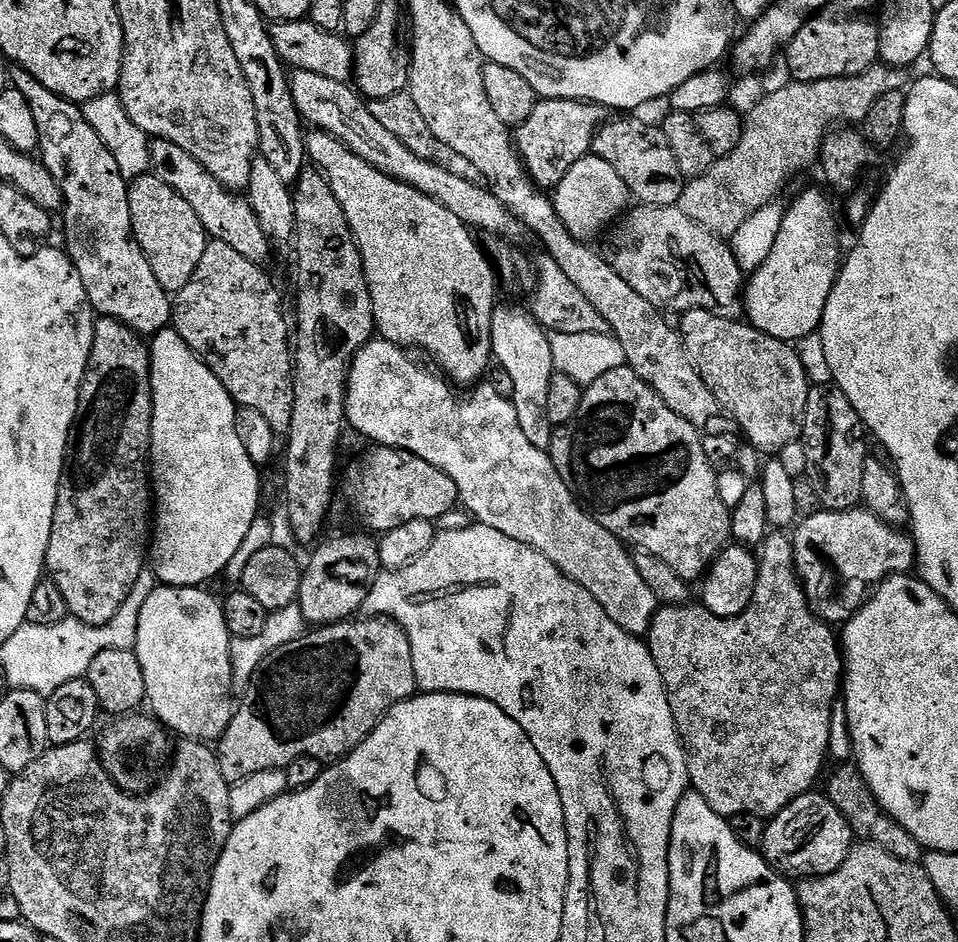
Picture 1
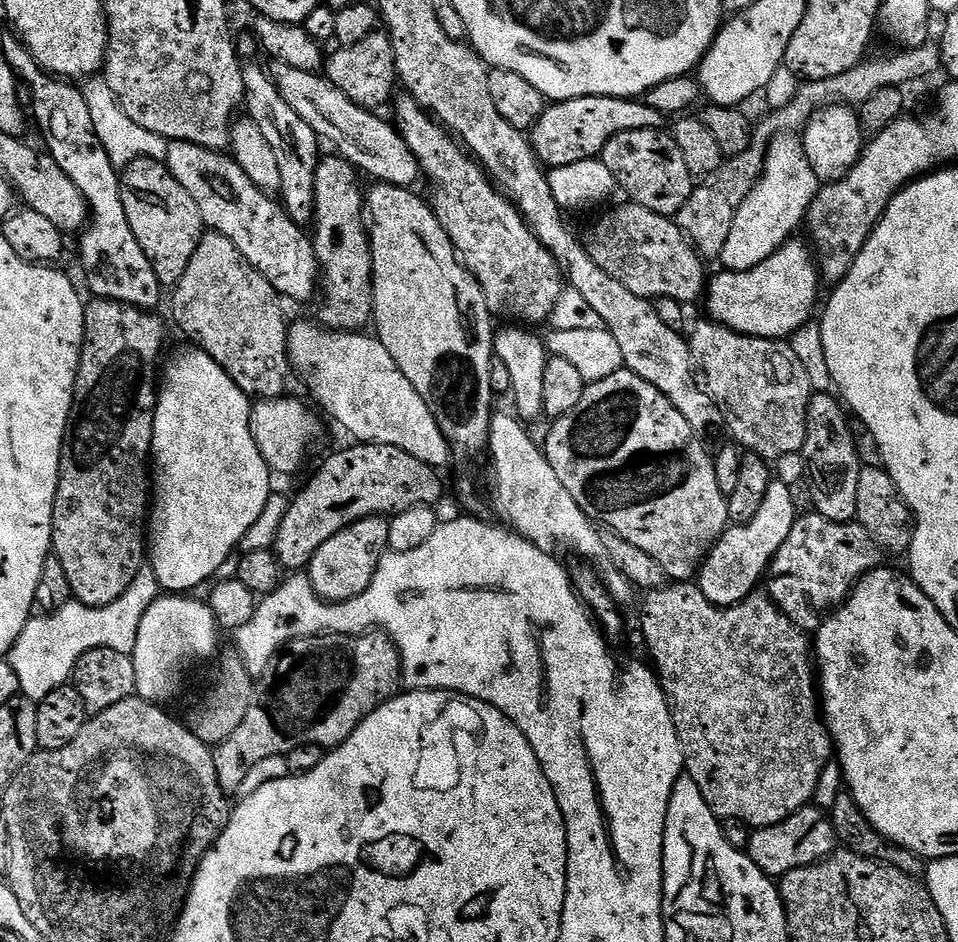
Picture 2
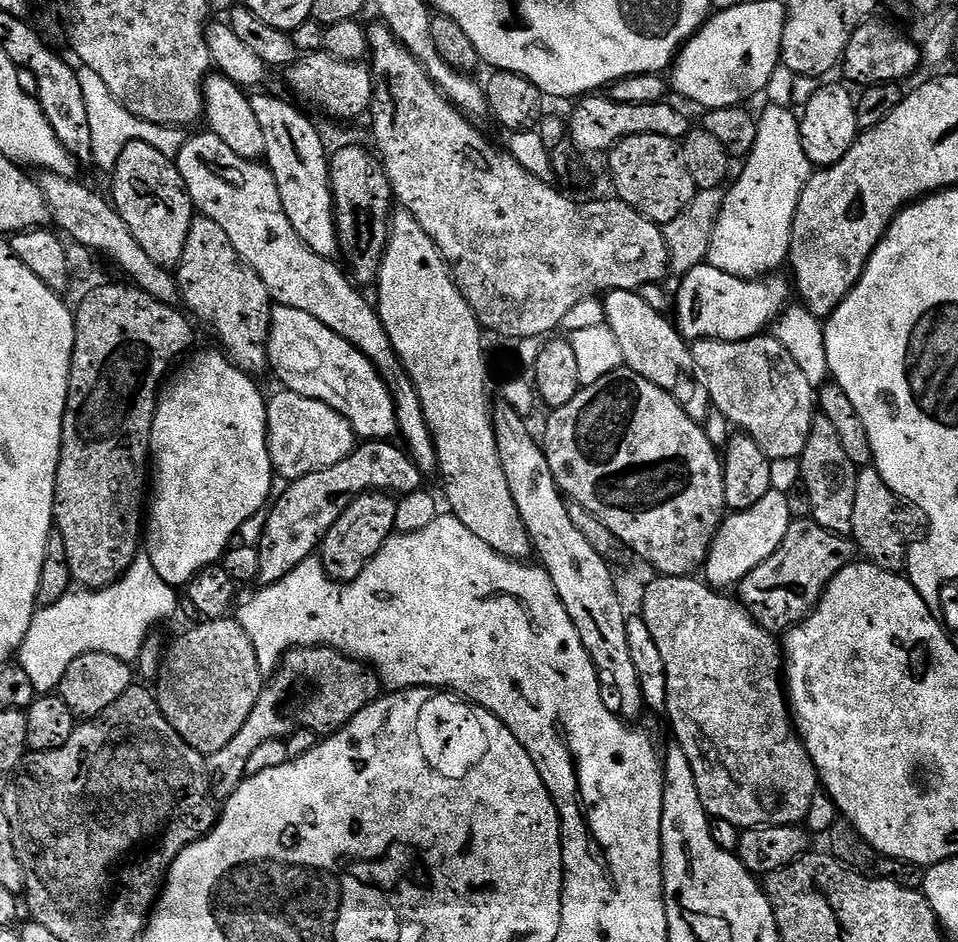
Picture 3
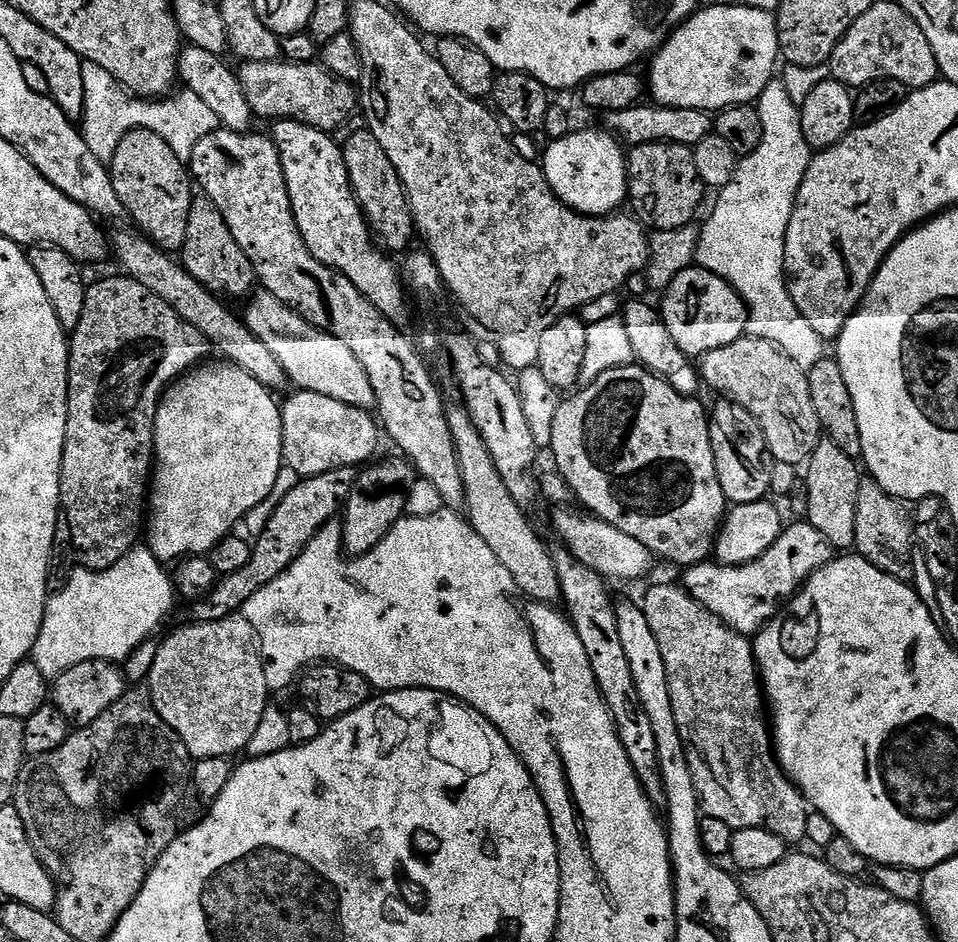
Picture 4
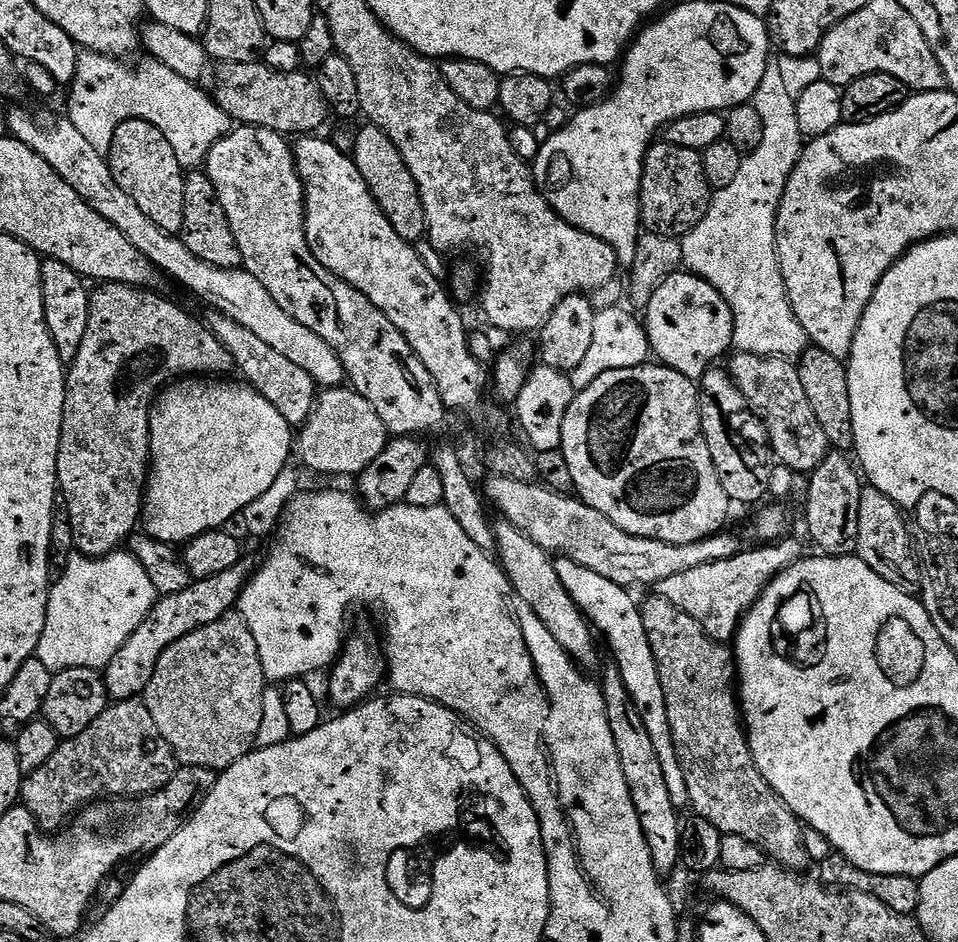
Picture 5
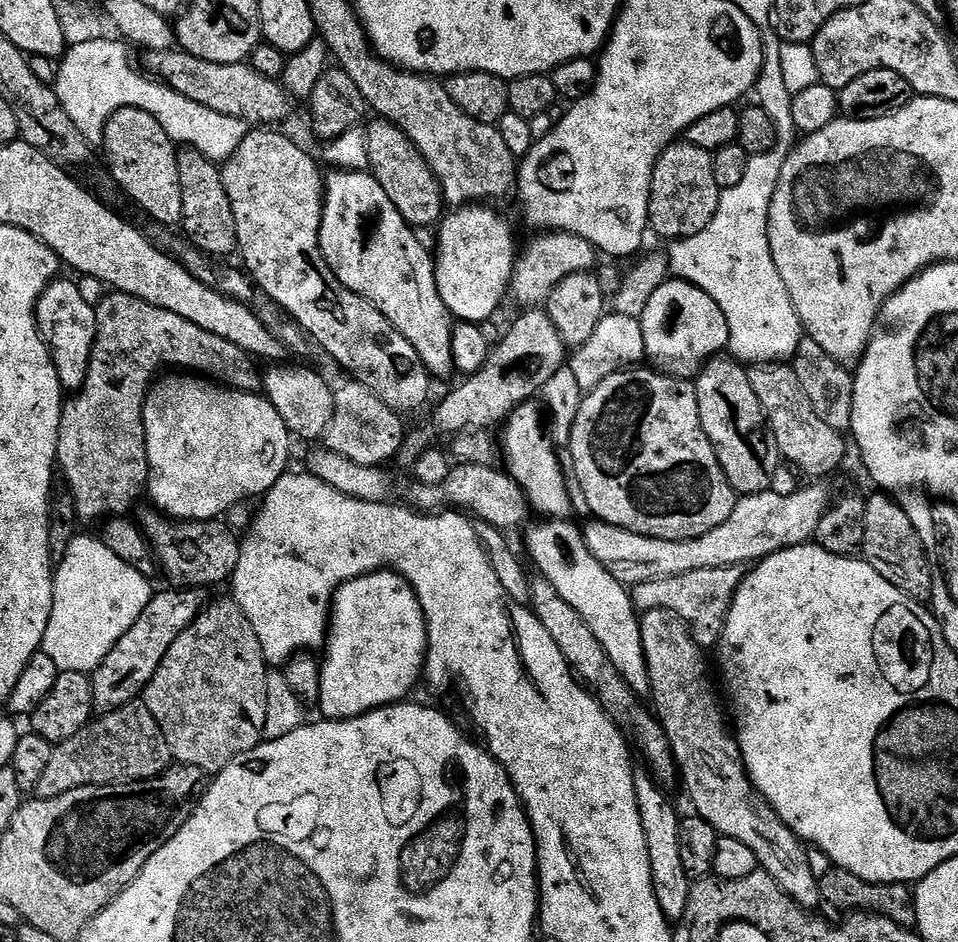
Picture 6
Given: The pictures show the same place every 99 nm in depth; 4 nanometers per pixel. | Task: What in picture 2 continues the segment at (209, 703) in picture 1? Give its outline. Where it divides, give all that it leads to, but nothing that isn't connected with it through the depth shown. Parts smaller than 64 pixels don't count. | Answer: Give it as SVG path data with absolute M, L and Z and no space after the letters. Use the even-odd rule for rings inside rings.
M164 594L152 603L146 614L142 614L142 626L138 626L138 642L134 642L134 650L130 655L134 662L136 695L152 704L167 705L167 700L172 700L179 694L180 687L184 684L184 671L199 660L208 660L212 655L217 655L218 625L214 614L203 599L191 600L192 598L188 594Z

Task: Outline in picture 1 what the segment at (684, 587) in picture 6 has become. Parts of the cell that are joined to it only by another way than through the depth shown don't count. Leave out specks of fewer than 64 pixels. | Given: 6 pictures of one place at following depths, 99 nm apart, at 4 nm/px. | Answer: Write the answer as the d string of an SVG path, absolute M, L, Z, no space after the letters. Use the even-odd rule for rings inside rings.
M860 506L851 508L849 512L821 510L812 517L801 519L795 525L791 538L796 559L796 575L800 578L808 605L814 610L816 617L829 626L847 624L874 589L888 577L908 574L916 568L916 541L911 535L905 531L902 533L902 530L897 530Z

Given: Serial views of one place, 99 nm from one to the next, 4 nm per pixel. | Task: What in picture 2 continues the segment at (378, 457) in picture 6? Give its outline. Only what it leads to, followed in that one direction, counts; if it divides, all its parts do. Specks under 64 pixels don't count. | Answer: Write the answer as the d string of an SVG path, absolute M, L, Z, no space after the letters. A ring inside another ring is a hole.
M277 398L275 400L256 400L252 406L250 430L258 450L268 467L277 477L288 476L304 464L308 451L320 436L320 420L300 400Z

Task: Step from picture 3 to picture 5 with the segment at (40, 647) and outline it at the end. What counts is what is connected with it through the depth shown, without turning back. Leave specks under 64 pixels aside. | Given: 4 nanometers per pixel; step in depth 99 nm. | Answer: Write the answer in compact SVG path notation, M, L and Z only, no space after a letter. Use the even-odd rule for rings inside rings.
M127 550L108 556L74 554L48 593L46 626L36 647L36 656L52 673L71 668L103 670L122 650L126 638L142 626L157 602L154 582L142 570L142 562Z

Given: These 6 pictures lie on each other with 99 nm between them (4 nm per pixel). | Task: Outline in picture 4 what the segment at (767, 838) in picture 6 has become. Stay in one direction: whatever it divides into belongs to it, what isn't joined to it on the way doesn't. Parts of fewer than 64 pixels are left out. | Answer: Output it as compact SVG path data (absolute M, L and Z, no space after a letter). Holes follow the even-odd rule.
M679 583L676 584L656 584L642 599L642 607L646 614L646 622L650 622L650 631L654 633L654 639L658 641L658 646L662 649L662 662L666 662L666 678L670 686L670 706L674 706L674 722L678 722L678 734L682 738L682 746L686 750L686 758L690 762L690 774L694 778L696 794L700 801L703 815L710 818L722 818L726 826L733 830L737 828L765 828L770 830L770 834L778 834L790 846L802 841L808 834L808 814L810 805L801 794L799 788L793 784L792 779L784 773L780 767L779 760L774 755L774 736L770 731L769 721L766 719L766 697L760 679L760 670L756 666L756 649L753 641L749 637L738 634L730 630L702 602L698 602Z

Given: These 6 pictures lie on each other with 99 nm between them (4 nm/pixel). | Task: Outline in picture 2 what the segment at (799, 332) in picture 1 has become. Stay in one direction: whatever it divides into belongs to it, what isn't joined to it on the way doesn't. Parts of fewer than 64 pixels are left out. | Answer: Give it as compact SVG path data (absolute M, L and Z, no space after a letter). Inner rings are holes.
M793 238L784 244L766 262L762 262L753 268L747 268L745 272L733 272L720 270L716 277L711 277L706 288L706 301L708 300L708 312L717 324L724 324L730 330L741 332L743 336L757 336L767 340L784 340L790 338L802 325L813 319L812 311L816 308L816 295L820 292L822 277L818 271L814 252L807 243L799 244L799 239Z

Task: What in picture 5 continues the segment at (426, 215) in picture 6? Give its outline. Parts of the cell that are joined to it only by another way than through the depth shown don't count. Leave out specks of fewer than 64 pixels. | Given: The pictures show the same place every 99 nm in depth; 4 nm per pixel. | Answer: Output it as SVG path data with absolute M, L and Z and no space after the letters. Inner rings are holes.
M365 123L365 128L360 133L355 133L352 141L351 158L366 178L366 186L370 186L370 194L374 194L374 202L390 218L390 226L402 234L406 242L416 244L425 239L428 227L426 226L426 210L422 206L422 198L418 194L418 186L394 142L377 124Z

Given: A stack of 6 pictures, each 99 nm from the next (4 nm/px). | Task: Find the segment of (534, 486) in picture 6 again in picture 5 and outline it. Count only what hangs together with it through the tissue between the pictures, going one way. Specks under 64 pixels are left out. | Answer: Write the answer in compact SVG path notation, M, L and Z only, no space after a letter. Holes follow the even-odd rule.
M557 559L556 569L558 578L562 578L562 586L566 586L570 598L574 598L576 605L584 611L588 623L599 633L602 640L604 635L604 640L612 651L611 663L622 674L622 682L626 682L626 690L630 690L630 698L634 698L634 706L638 706L638 714L642 714L642 722L646 722L646 730L654 741L654 750L662 762L662 771L666 773L666 787L670 789L670 798L674 798L678 806L687 805L686 774L682 774L674 738L670 734L666 694L662 694L658 662L654 662L654 650L650 650L650 638L646 638L646 626L642 622L638 600L628 593L631 591L625 585L610 582L610 578L602 578L602 574L594 574L594 570L586 570L586 566L580 566L573 560Z

